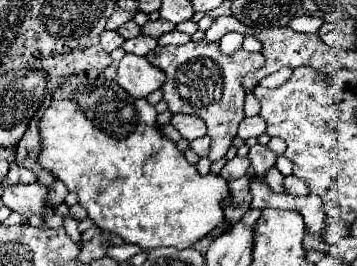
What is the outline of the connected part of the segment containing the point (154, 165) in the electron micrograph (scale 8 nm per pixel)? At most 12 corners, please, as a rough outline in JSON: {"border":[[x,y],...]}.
{"border":[[73,69],[37,163],[143,249],[225,227],[147,99]]}

